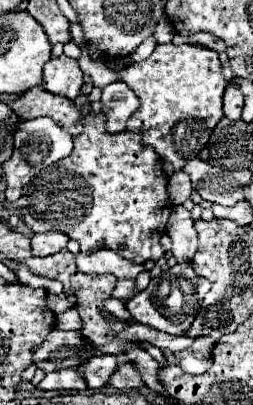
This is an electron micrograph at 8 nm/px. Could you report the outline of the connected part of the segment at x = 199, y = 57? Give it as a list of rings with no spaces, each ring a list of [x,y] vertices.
[[[71,22],[71,36],[81,48],[79,66],[85,74],[91,76],[95,88],[104,88],[107,84],[123,80],[137,94],[141,106],[129,118],[127,130],[141,134],[141,142],[145,146],[153,146],[153,150],[167,162],[175,166],[175,174],[169,178],[169,196],[173,204],[183,204],[191,198],[191,182],[183,172],[185,162],[189,158],[197,158],[203,146],[209,140],[209,134],[223,118],[223,90],[227,86],[221,74],[219,54],[211,48],[199,44],[157,44],[153,54],[147,60],[137,64],[129,64],[127,68],[114,71],[106,67],[101,60],[89,58],[89,48],[83,38],[83,30],[79,24]]]

